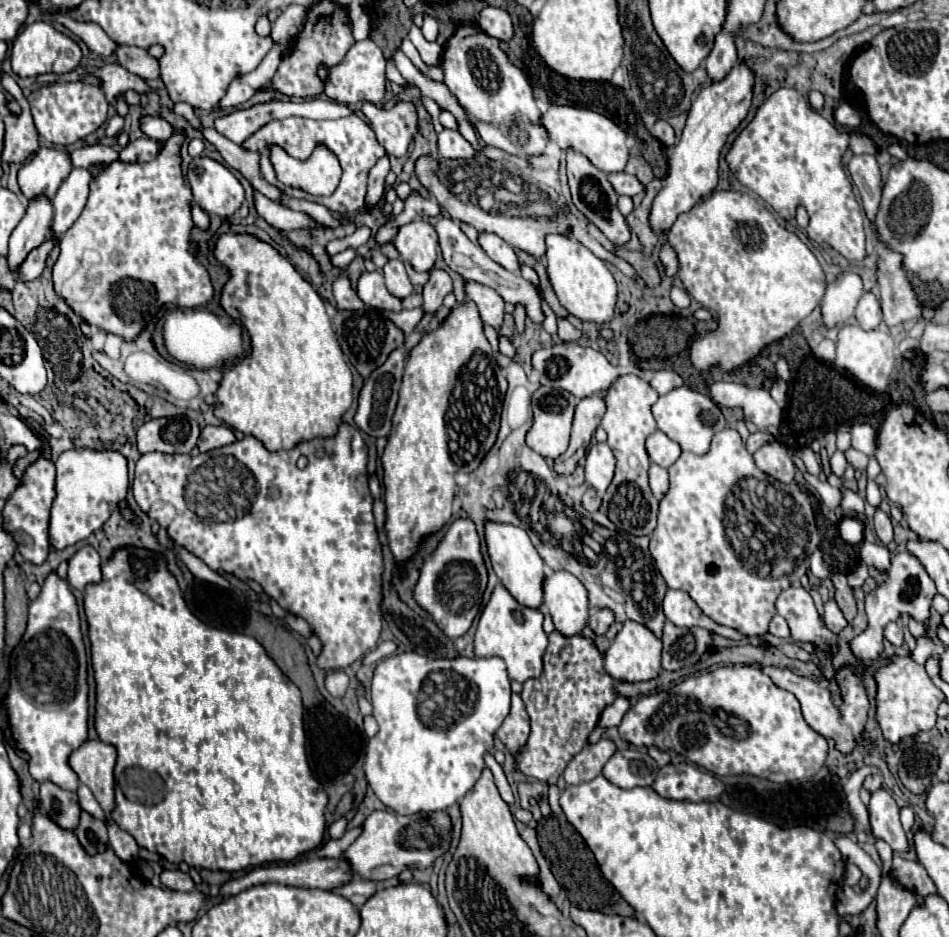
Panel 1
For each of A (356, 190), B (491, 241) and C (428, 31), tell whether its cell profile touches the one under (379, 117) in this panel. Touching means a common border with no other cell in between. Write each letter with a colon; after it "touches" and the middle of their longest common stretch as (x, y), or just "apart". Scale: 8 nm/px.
A: touches (373, 132)
B: apart
C: apart

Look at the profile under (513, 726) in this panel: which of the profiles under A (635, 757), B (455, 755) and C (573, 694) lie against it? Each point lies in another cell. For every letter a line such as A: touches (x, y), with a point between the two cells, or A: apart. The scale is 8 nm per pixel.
A: apart
B: touches (505, 717)
C: touches (529, 723)

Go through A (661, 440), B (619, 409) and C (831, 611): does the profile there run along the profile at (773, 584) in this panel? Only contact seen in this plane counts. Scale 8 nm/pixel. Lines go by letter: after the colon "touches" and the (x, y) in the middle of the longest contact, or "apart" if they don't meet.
A: touches (676, 460)
B: touches (657, 519)
C: apart

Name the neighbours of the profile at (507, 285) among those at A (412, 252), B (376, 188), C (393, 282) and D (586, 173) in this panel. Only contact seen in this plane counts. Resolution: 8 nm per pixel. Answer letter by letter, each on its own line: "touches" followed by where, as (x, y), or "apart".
A: touches (437, 236)
B: apart
C: apart
D: apart

